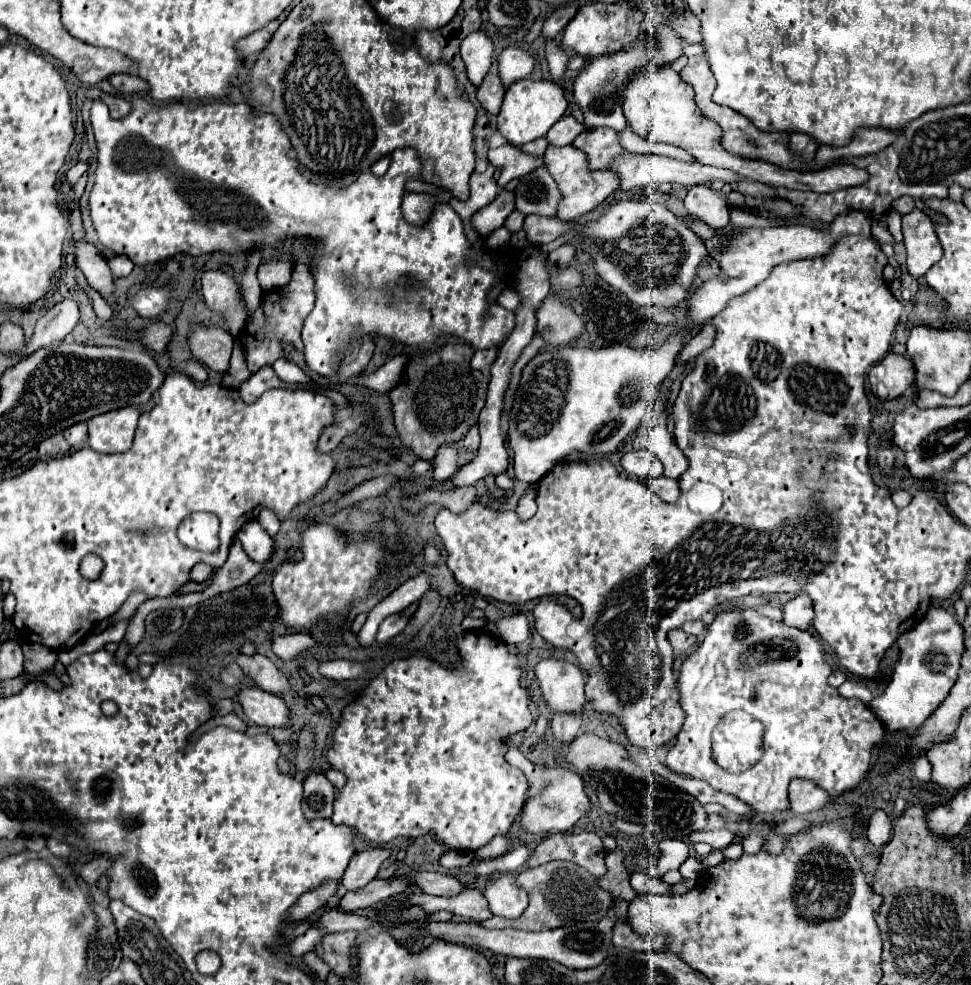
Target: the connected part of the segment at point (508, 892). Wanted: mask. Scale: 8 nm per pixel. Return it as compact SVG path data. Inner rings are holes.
M499 874L485 884L483 896L489 902L489 908L495 916L503 918L519 918L529 904L527 892L515 884L513 874Z

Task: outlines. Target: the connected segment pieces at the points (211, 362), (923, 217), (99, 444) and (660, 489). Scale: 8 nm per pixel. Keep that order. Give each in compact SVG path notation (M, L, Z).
M195 326L189 336L189 348L193 356L215 372L227 372L233 350L233 336L223 328Z
M919 208L903 216L903 242L907 248L907 268L909 274L919 278L935 262L941 260L943 246L935 236L933 220Z
M119 408L91 418L89 424L89 446L97 452L115 454L127 452L133 444L133 432L137 428L139 410Z
M665 476L653 480L653 482L651 482L651 490L653 490L661 500L665 500L665 502L675 502L675 500L679 498L679 494L681 494L677 480L665 478Z

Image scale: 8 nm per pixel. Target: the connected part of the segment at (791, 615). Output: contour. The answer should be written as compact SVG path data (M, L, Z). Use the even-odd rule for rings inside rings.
M799 594L783 606L783 622L799 630L807 630L813 622L813 604L807 594Z

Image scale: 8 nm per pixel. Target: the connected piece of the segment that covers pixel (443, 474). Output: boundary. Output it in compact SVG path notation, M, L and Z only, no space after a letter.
M457 442L443 444L443 448L439 448L439 452L435 454L435 460L433 460L433 480L445 482L457 472L457 468L459 468L459 446L457 446Z

